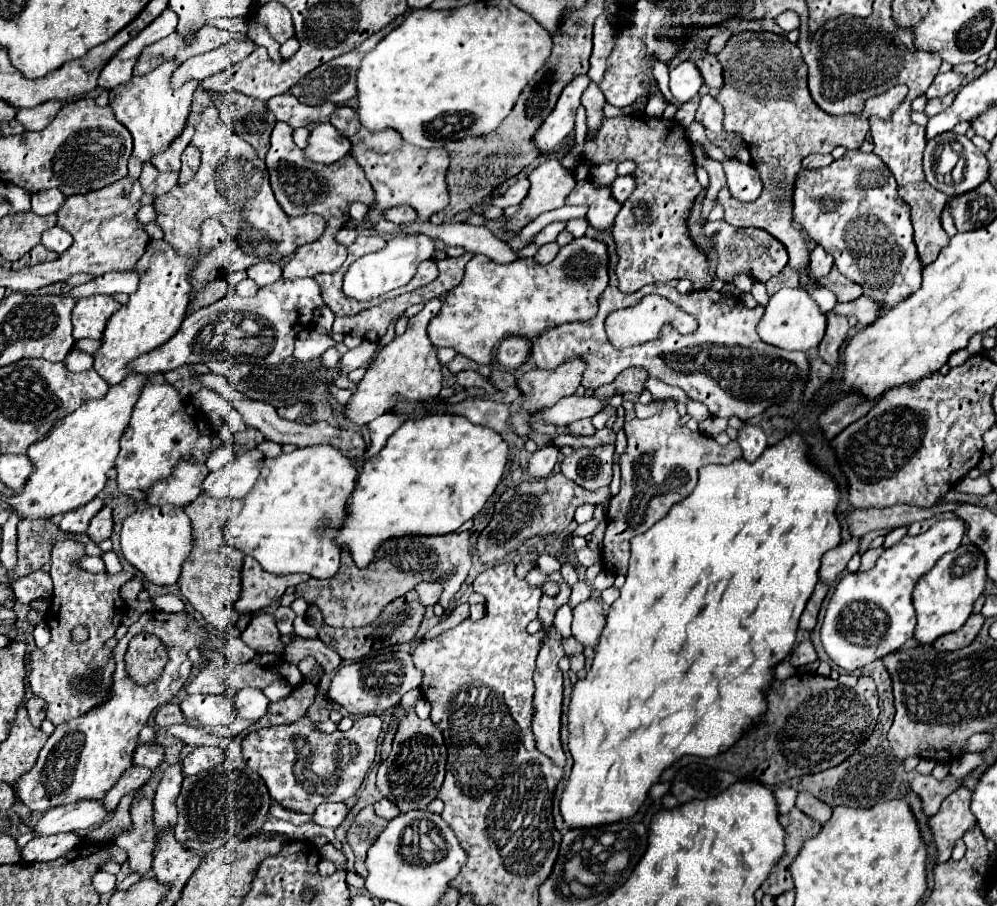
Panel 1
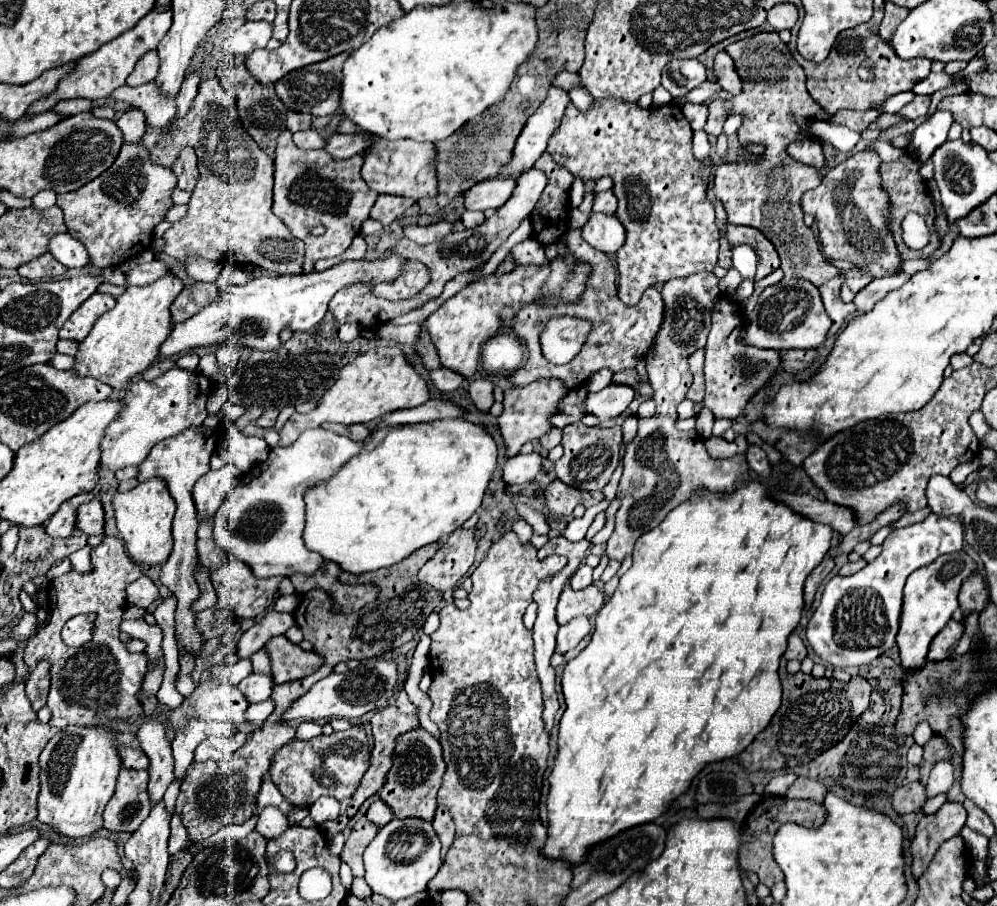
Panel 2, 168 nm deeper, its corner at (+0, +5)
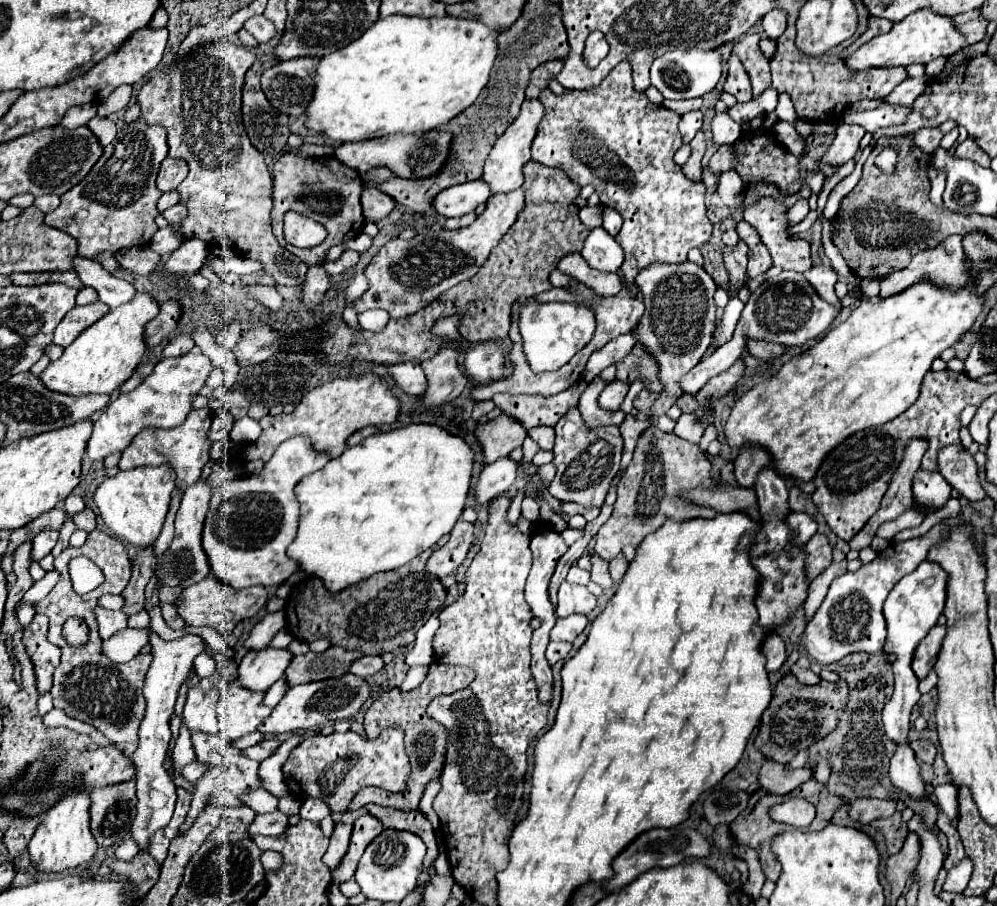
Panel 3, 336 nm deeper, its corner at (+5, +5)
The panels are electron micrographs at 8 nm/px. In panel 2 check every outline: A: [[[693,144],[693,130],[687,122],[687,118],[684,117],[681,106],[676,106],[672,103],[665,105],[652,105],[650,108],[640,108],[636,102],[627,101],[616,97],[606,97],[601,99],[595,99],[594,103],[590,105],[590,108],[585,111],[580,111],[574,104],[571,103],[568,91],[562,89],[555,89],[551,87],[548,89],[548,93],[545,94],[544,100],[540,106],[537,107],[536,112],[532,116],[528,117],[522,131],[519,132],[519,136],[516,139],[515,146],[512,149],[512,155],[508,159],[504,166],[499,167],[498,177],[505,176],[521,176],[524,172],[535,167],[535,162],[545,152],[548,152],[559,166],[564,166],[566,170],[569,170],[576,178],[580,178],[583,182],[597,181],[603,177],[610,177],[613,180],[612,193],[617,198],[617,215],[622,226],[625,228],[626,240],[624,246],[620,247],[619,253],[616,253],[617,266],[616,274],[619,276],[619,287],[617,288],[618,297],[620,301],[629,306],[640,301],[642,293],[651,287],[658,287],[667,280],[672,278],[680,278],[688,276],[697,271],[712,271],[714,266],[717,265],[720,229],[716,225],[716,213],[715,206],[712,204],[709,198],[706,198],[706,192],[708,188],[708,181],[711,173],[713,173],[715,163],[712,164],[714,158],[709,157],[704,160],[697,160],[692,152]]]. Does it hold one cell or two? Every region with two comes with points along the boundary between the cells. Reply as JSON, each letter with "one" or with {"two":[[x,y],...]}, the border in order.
{"A":{"two":[[570,103],[565,107],[560,123],[547,139],[545,150]]}}

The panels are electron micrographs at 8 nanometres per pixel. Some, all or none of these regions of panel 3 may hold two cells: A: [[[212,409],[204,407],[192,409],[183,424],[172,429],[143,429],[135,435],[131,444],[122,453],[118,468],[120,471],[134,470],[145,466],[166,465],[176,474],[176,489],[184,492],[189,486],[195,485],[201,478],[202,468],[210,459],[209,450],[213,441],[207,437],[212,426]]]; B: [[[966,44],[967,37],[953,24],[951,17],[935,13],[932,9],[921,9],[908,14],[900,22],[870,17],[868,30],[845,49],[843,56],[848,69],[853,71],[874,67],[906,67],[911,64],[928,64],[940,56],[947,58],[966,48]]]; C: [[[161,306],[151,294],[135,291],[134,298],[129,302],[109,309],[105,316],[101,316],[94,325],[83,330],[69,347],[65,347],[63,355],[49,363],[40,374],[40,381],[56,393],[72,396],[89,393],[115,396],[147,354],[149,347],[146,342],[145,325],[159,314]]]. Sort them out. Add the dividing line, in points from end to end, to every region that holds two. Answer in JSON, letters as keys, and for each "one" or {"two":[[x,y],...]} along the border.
{"A":"one","B":{"two":[[894,22],[886,32],[869,39],[845,57]]},"C":"one"}

